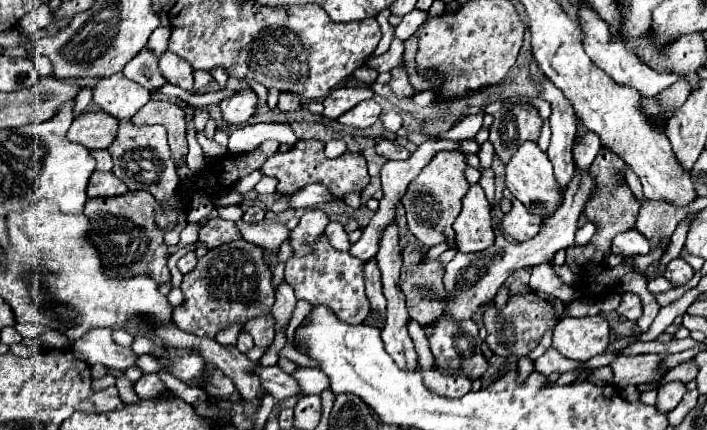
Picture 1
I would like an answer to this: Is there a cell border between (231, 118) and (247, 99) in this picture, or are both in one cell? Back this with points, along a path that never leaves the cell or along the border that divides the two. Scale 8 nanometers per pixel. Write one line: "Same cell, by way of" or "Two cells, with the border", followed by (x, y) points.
Same cell, by way of (238, 115)

